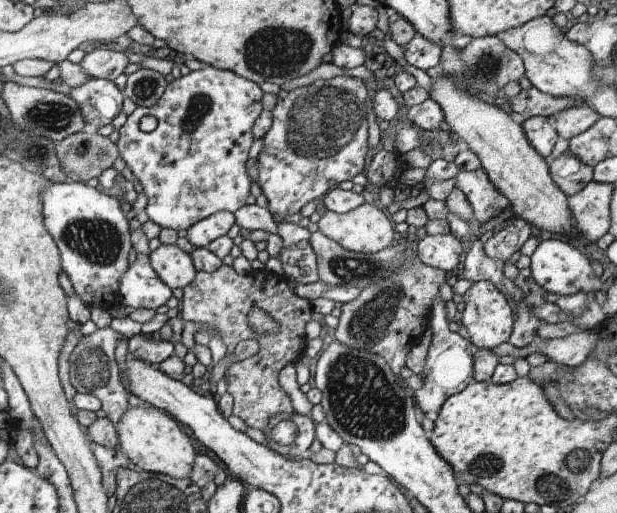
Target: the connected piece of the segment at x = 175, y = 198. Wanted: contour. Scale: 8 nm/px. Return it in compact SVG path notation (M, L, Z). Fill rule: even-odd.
M207 65L201 70L190 72L187 76L181 76L178 80L173 80L171 84L168 84L165 92L157 104L153 104L151 107L137 106L129 117L126 119L125 124L119 128L119 141L116 143L118 148L119 156L127 164L127 168L131 170L135 179L139 181L139 185L143 187L143 192L147 195L149 202L147 203L147 216L149 221L159 224L161 228L168 228L177 231L180 234L184 234L192 228L196 223L200 223L201 220L208 218L215 214L215 212L228 211L235 213L240 211L242 207L245 207L245 202L249 197L249 190L251 190L251 178L247 174L247 160L249 160L249 150L253 144L253 128L256 125L256 121L259 119L259 112L261 112L261 88L257 86L255 82L247 80L247 78L237 76L229 70L214 68L213 66ZM144 116L154 116L157 120L157 127L151 132L143 132L140 128L140 120Z

